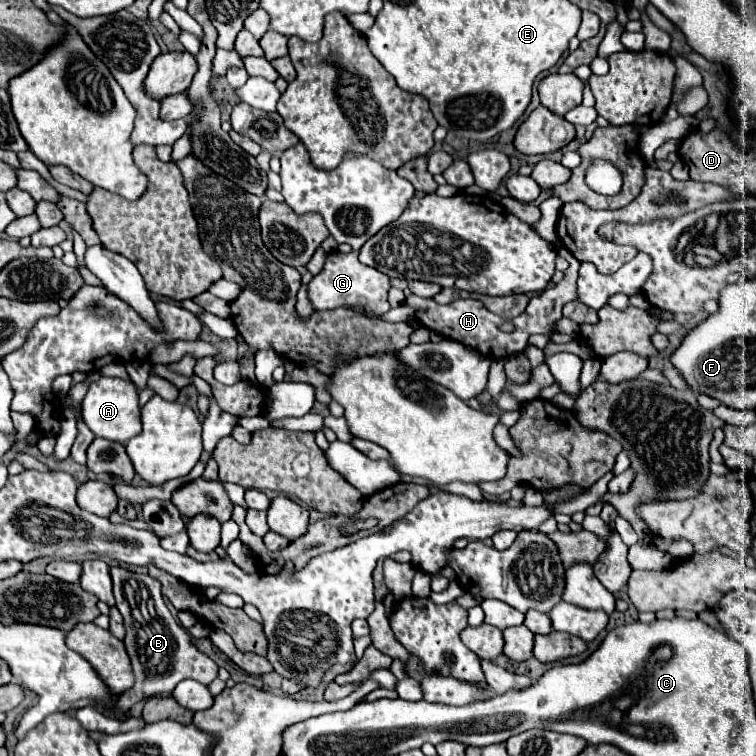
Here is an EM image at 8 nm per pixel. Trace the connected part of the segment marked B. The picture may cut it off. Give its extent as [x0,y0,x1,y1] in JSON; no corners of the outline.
[110,567,218,711]

